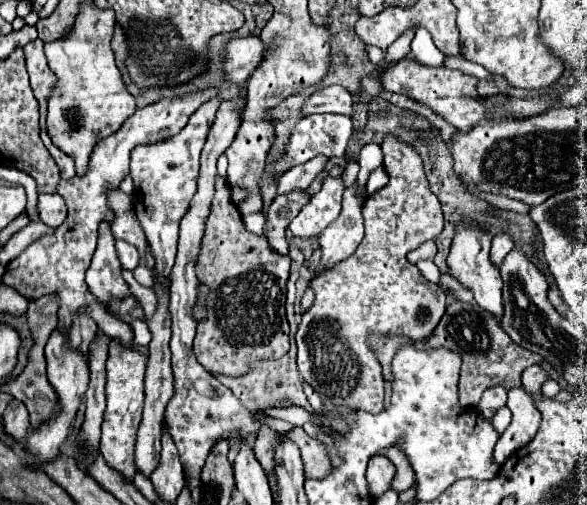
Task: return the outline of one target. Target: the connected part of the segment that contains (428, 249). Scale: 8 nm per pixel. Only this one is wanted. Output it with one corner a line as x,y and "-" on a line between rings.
426,242
426,244
422,244
420,248
412,250
412,252
408,254
408,260
410,260
412,264
416,264
416,262
420,262
420,260
434,260
434,256
436,256
436,244
434,244
434,242

